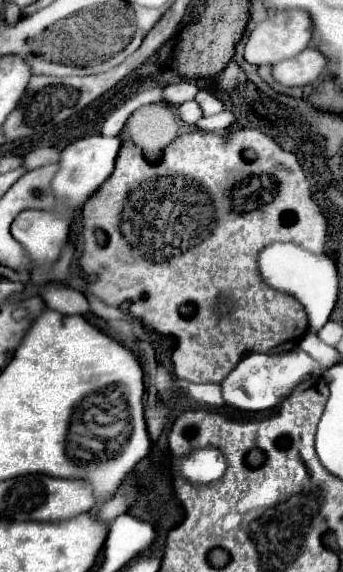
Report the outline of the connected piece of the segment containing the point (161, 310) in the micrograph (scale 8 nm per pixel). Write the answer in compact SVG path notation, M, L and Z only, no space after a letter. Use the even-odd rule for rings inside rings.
M244 128L238 132L232 132L228 138L222 138L214 132L190 132L190 134L182 134L178 136L166 150L164 156L158 164L150 164L146 162L142 150L138 150L138 146L134 146L134 142L122 142L118 156L116 156L116 166L112 176L86 200L84 208L82 208L82 236L84 236L84 250L82 250L82 258L80 258L80 268L84 276L92 276L96 274L98 280L90 282L86 286L86 292L100 298L102 302L110 304L110 306L120 306L120 302L130 302L130 316L134 316L136 320L140 320L146 328L152 328L154 332L158 332L160 336L172 336L176 340L176 348L170 356L172 366L174 366L174 374L180 380L188 380L188 382L222 382L232 370L234 366L242 360L242 354L250 354L250 352L264 352L264 354L272 354L272 352L284 352L296 346L298 338L302 336L304 328L306 328L306 312L302 310L302 306L294 300L288 298L288 294L278 294L276 290L270 290L270 286L266 286L260 278L258 278L258 254L262 248L266 248L270 242L298 242L302 246L306 246L306 250L314 252L314 254L324 254L324 242L326 242L326 220L320 214L318 206L312 202L310 196L310 184L296 160L296 156L292 152L284 152L270 136L266 136L260 130L254 128ZM286 212L294 214L294 222L286 224L282 220L282 216ZM224 302L230 304L230 312L228 314L216 314L216 304Z

